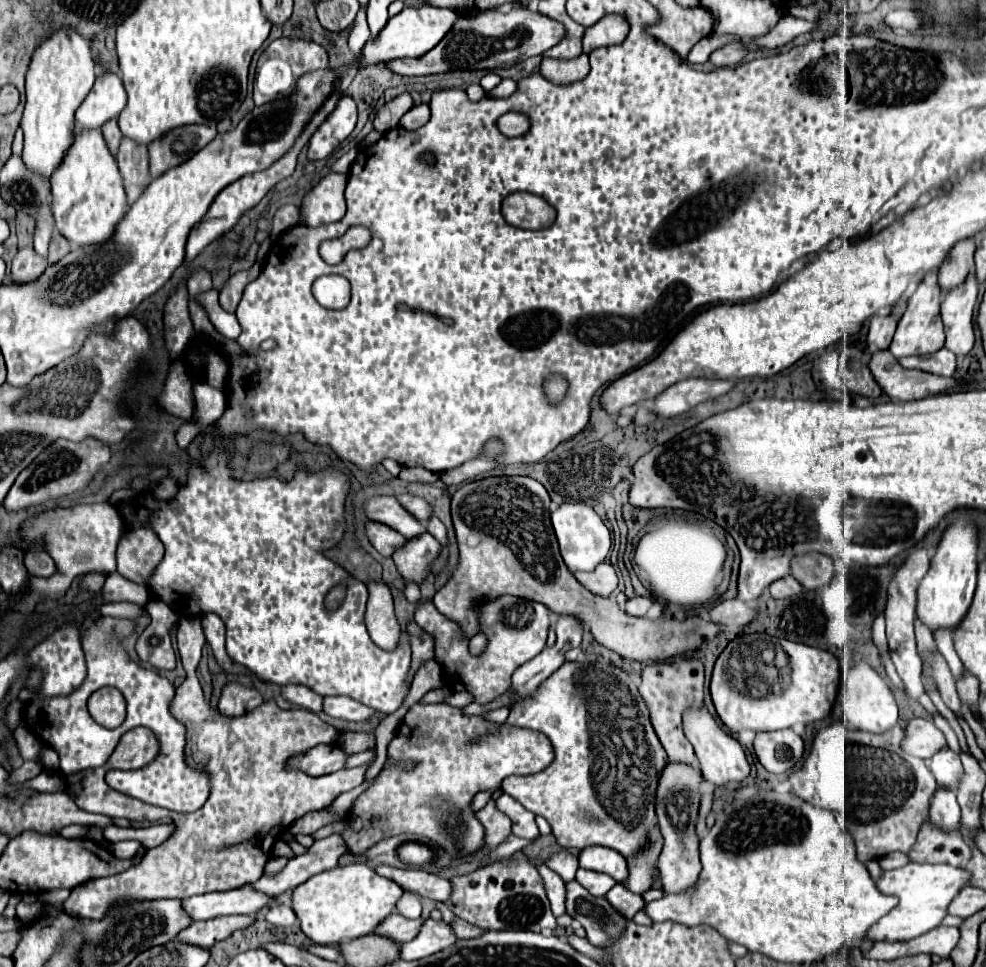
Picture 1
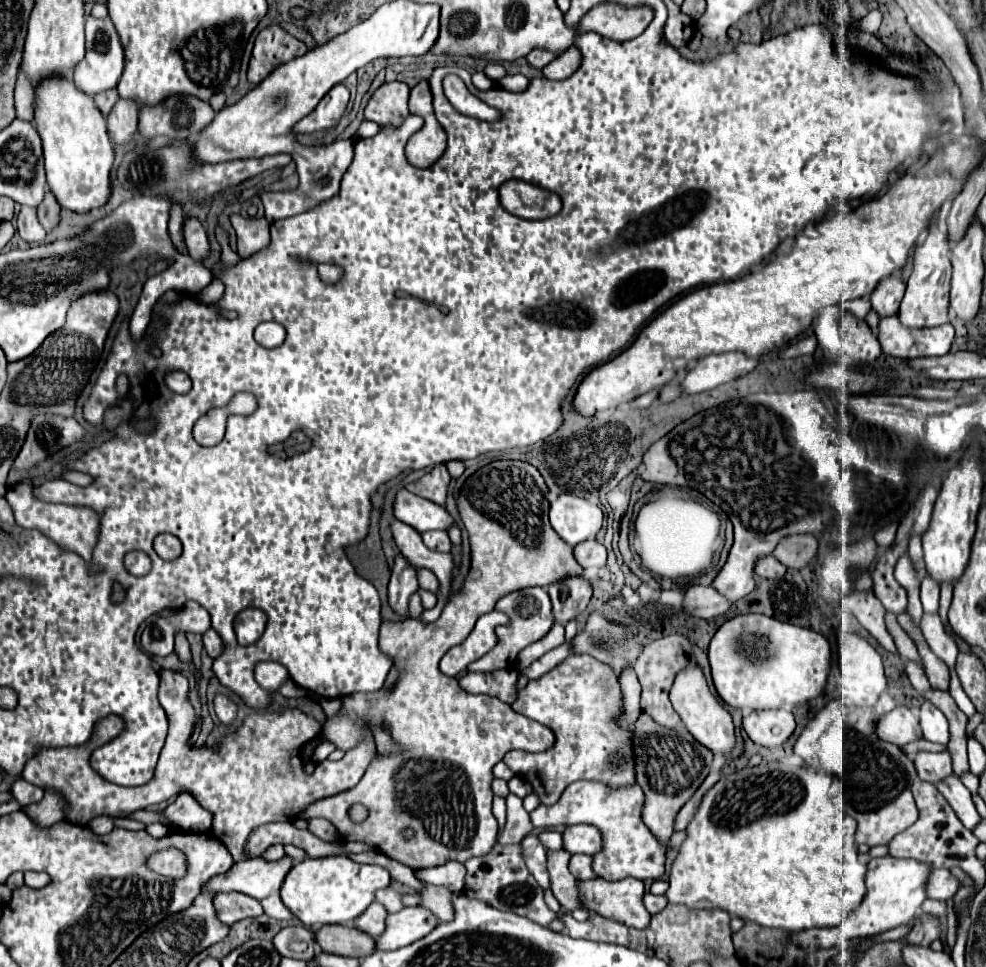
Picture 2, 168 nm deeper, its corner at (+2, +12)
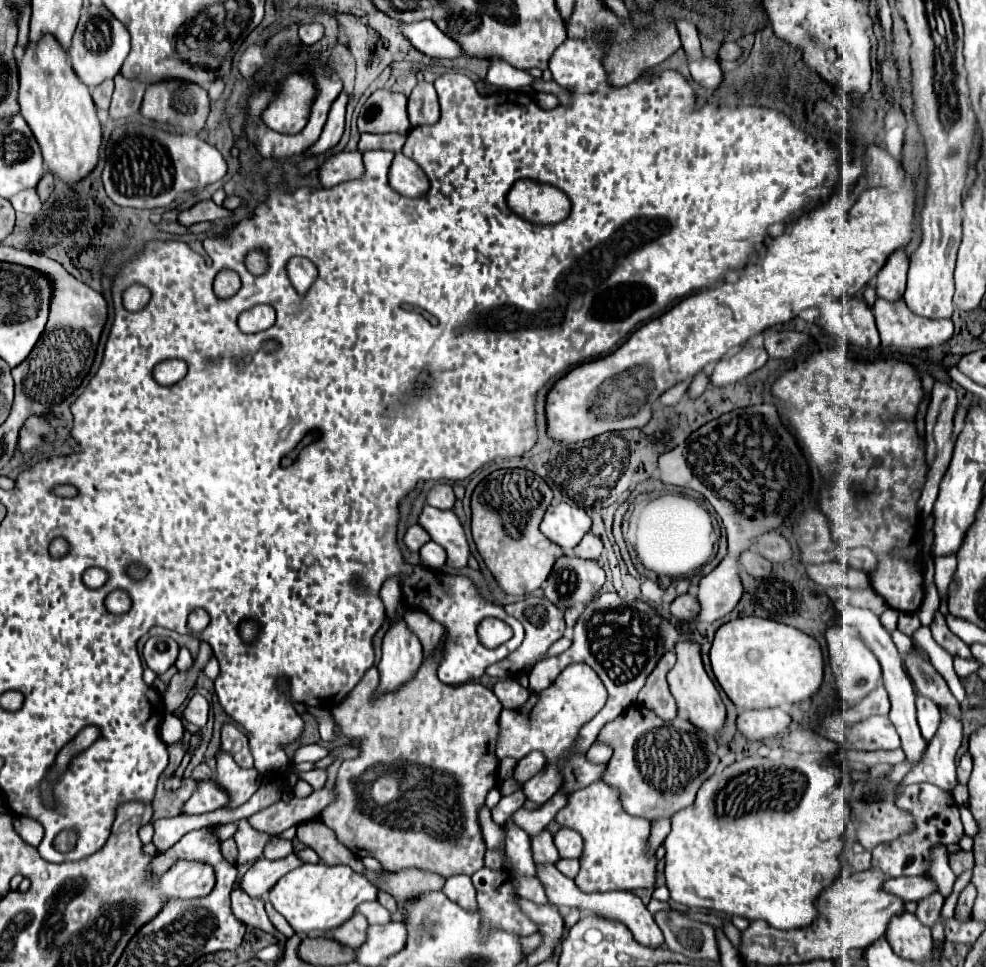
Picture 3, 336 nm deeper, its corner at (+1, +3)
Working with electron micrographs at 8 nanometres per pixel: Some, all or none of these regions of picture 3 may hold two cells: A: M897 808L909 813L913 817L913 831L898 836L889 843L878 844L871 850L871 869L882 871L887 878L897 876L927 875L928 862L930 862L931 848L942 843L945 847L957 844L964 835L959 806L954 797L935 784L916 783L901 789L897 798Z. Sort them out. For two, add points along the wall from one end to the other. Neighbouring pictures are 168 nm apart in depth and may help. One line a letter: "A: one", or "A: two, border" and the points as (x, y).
A: one

